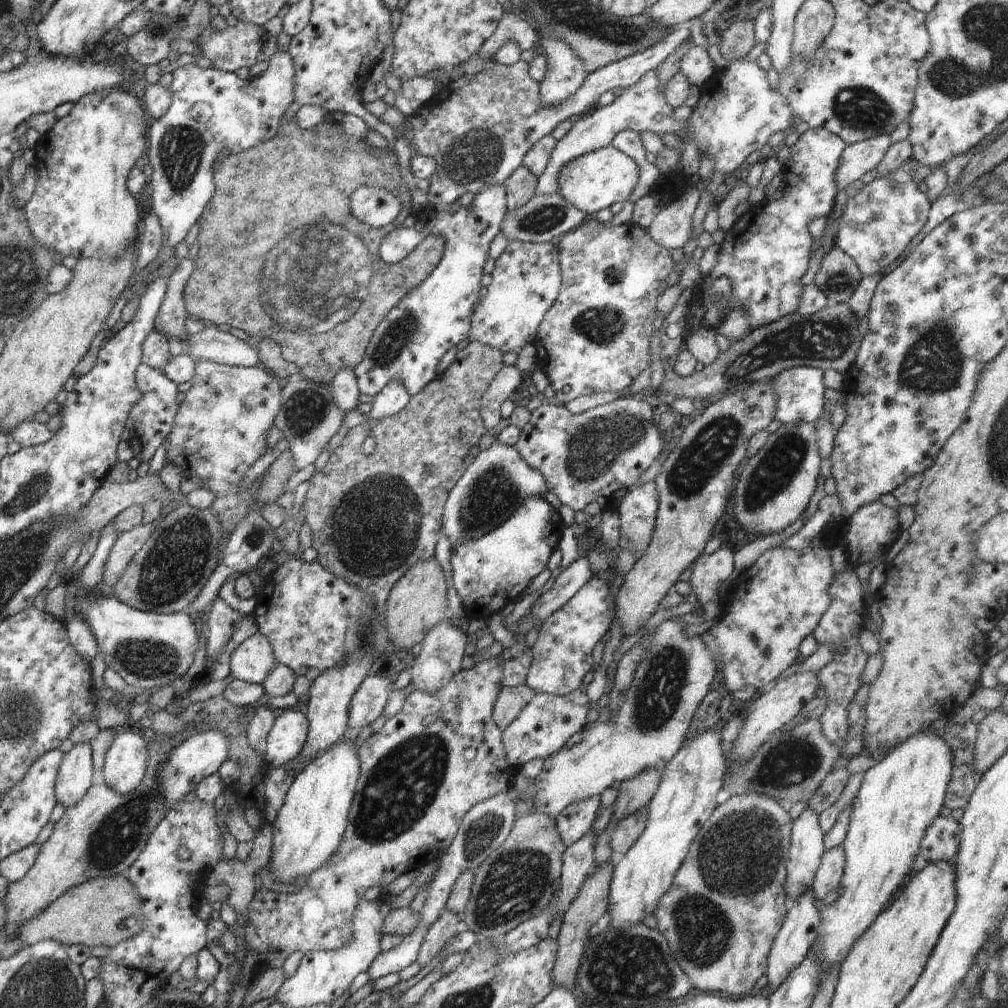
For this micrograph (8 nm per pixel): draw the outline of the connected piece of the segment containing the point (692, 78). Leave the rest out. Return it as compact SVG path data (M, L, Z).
M694 45L683 55L680 62L682 71L691 85L701 87L715 73L713 61L706 47Z

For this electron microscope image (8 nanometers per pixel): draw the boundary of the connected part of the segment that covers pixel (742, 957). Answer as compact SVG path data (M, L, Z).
M756 793L734 795L723 804L717 805L714 812L710 815L710 818L706 821L706 824L702 825L698 836L692 841L685 861L682 862L680 868L674 875L673 885L670 886L668 892L658 900L657 909L653 912L653 915L656 917L656 920L658 920L657 930L666 937L678 966L686 973L686 976L688 976L690 982L693 984L693 988L698 988L700 992L728 992L728 994L744 996L744 994L750 994L752 988L754 988L754 984L756 984L756 980L766 974L767 958L772 943L778 931L781 929L789 907L783 886L785 885L787 875L792 825L793 820L788 814L788 809L782 806L778 801Z

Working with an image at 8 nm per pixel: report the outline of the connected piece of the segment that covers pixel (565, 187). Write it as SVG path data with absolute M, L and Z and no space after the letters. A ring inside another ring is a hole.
M610 145L582 155L570 161L565 168L562 167L557 180L557 193L574 208L594 217L602 208L611 207L614 203L623 203L631 190L634 190L638 177L639 170L632 158Z

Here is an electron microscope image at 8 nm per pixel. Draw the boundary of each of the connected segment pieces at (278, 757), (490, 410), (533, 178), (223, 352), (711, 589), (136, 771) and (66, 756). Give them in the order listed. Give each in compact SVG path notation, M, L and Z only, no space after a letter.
M291 708L275 719L275 725L268 733L267 745L265 746L265 753L263 754L266 768L271 770L280 767L282 764L286 764L288 760L298 757L307 741L308 731L308 719L301 712L293 711Z
M504 365L498 371L482 399L481 417L487 430L494 430L500 424L500 406L505 400L512 399L516 389L521 389L526 376L516 365Z
M520 165L505 182L507 210L524 206L534 195L539 178L529 168Z
M207 323L197 333L190 334L184 351L195 363L212 361L219 365L255 367L259 361L257 350L248 343Z
M724 545L712 554L702 553L692 564L691 586L700 604L720 600L718 588L737 572L732 547Z
M118 728L115 739L102 751L106 755L102 774L108 788L125 795L142 782L149 762L147 746L143 733Z
M84 743L75 744L69 752L63 753L54 792L57 803L66 809L76 806L92 786L95 771L92 767L92 751L90 743Z

